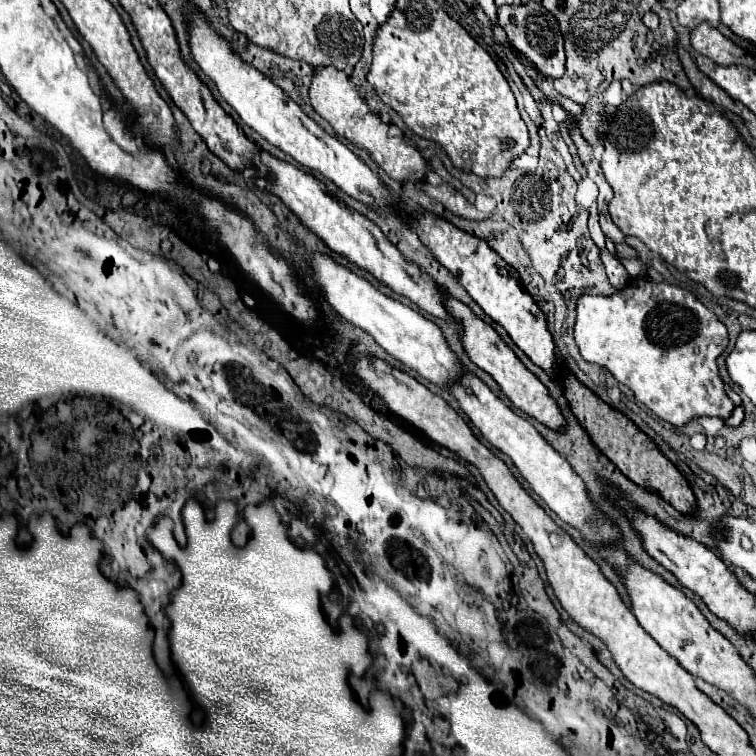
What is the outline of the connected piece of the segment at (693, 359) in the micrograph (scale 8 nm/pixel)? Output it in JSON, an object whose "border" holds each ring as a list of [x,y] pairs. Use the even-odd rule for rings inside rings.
{"border":[[[634,278],[626,288],[612,296],[582,296],[576,306],[574,338],[588,364],[606,368],[616,382],[634,392],[638,402],[672,426],[680,428],[698,416],[716,416],[726,420],[734,410],[716,366],[716,358],[724,352],[728,342],[726,326],[688,290],[650,278]]]}

